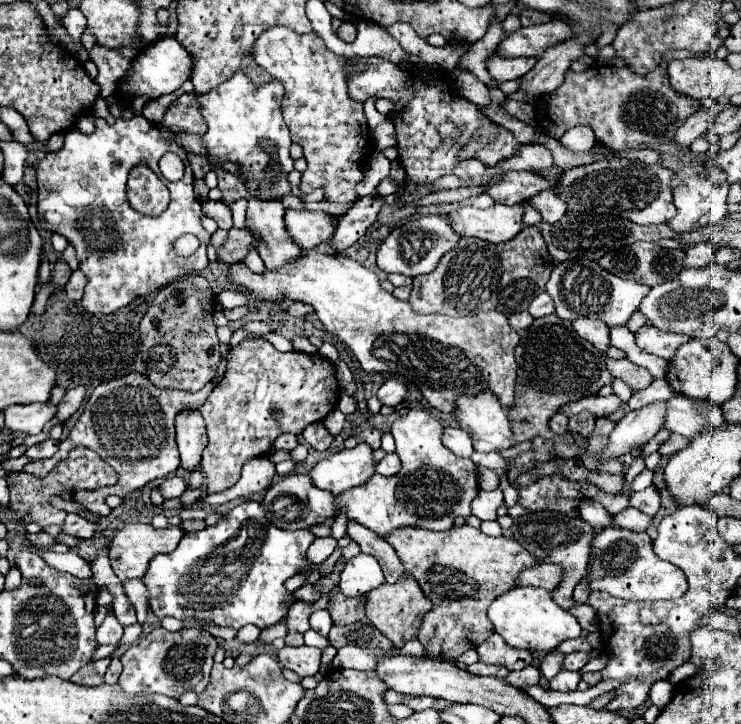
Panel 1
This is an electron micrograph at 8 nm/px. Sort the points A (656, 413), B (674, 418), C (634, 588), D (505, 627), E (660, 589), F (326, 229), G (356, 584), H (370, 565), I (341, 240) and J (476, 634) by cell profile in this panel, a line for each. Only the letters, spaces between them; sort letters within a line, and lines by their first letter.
A
B
C E
D
F
G H
I
J

